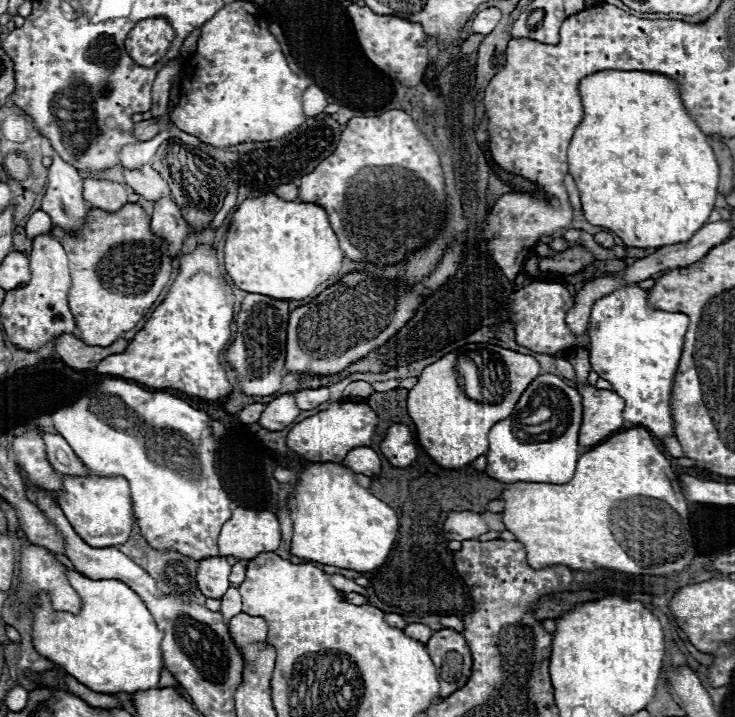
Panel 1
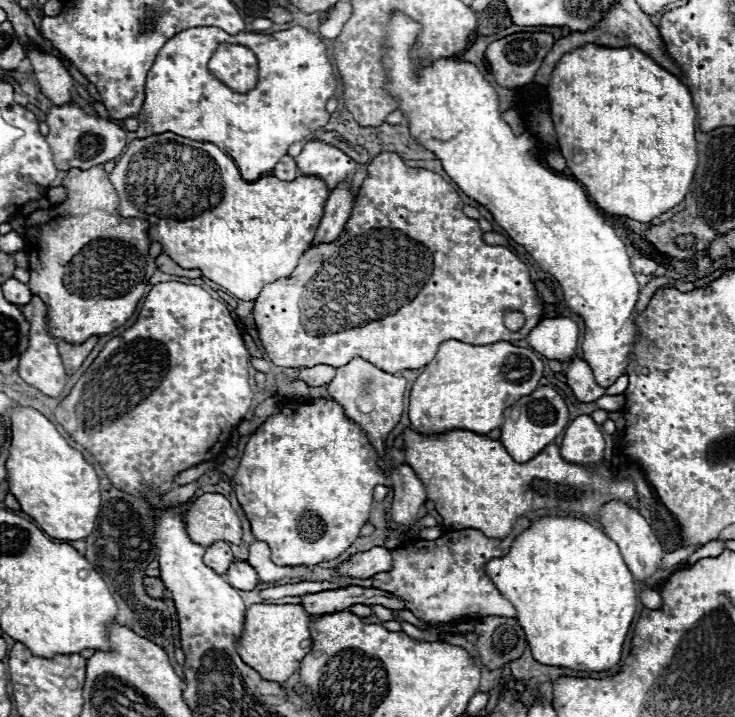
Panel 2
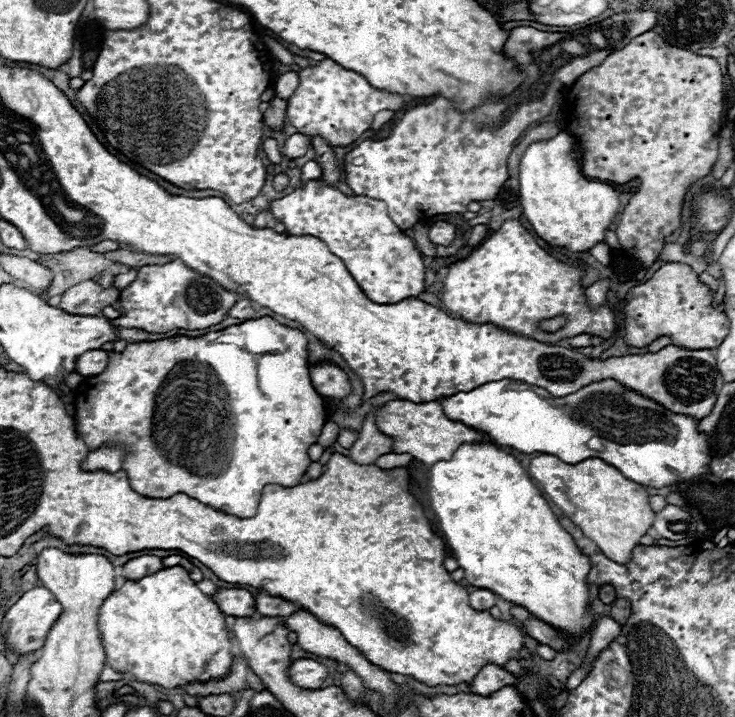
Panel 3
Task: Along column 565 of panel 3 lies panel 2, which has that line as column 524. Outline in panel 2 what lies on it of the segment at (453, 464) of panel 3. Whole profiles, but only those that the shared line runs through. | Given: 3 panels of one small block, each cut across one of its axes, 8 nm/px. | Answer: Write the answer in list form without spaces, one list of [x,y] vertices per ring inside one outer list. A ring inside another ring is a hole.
[[[560,514],[542,516],[516,536],[508,556],[492,558],[486,564],[486,572],[500,594],[516,608],[516,620],[526,632],[532,656],[540,664],[594,672],[610,670],[618,664],[624,638],[636,612],[636,588],[616,542],[602,530],[580,518]]]

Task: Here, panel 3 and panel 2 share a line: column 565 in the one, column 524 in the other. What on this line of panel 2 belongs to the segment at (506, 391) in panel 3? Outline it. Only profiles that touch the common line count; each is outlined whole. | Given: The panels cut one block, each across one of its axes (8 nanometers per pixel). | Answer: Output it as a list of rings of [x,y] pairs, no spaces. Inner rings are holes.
[[[540,386],[532,394],[520,398],[516,404],[512,404],[504,412],[504,418],[506,420],[502,424],[500,442],[506,446],[508,454],[516,462],[528,462],[538,452],[542,452],[548,444],[552,444],[554,438],[564,430],[564,426],[568,424],[568,408],[566,408],[564,398],[556,390],[552,390],[548,386]]]

